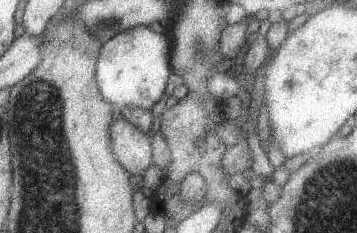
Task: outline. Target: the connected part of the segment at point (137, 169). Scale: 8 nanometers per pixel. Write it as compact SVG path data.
M127 118L117 120L112 127L113 149L136 179L154 164L149 133L131 123Z

